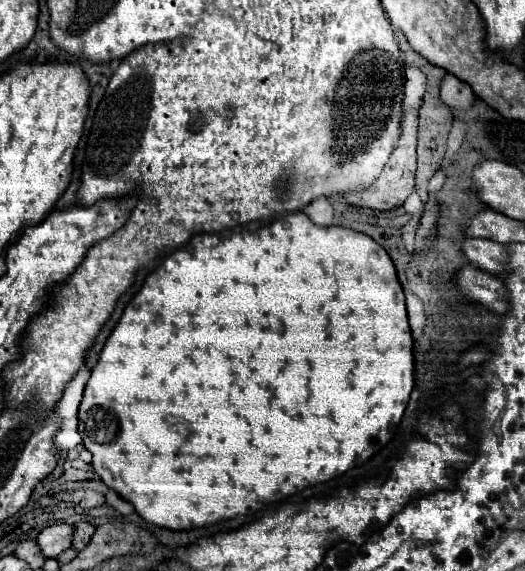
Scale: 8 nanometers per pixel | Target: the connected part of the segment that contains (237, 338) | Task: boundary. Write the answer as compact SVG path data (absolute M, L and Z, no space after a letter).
M296 212L296 214L288 214L284 218L274 220L272 224L268 224L268 226L256 230L256 232L244 230L244 232L230 232L230 234L206 234L206 232L196 234L194 240L190 242L190 248L180 248L174 254L165 258L164 262L144 280L144 286L140 288L140 292L128 302L128 306L122 312L122 318L118 320L116 328L112 330L112 334L106 340L104 350L100 354L100 360L98 360L96 368L92 370L92 376L90 376L86 388L84 388L84 398L82 398L80 410L78 410L78 432L80 432L82 440L84 440L86 450L92 454L94 472L102 478L102 482L110 490L118 492L120 498L128 500L146 522L162 526L162 528L170 528L170 530L190 530L200 528L200 526L210 526L210 524L233 519L240 515L250 516L256 513L256 510L262 504L276 502L276 500L282 500L282 498L286 498L290 494L302 492L302 490L306 490L310 486L328 482L334 476L340 476L340 474L348 472L356 464L364 464L382 446L386 446L390 442L390 438L394 436L394 432L396 432L396 428L398 428L398 424L400 424L400 420L404 416L404 410L408 406L412 388L414 388L412 332L410 332L410 326L408 326L408 314L404 314L404 292L402 292L402 286L400 286L400 282L396 278L396 268L394 268L390 256L386 254L386 250L380 244L376 244L370 236L366 236L362 232L348 230L348 228L342 228L342 226L322 228L322 226L316 226L306 214Z

